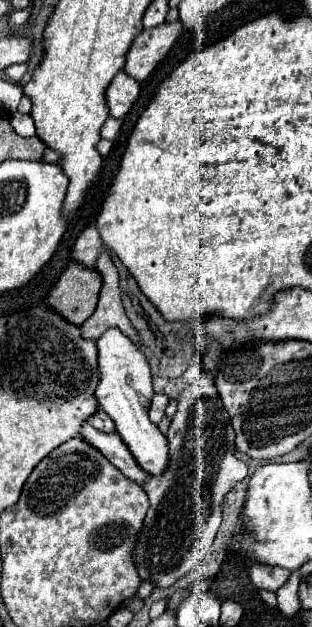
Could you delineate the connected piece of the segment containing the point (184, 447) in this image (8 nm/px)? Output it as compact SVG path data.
M202 373L180 393L168 443L170 467L164 475L152 477L144 485L148 487L150 509L134 549L140 577L156 583L156 587L170 587L192 569L190 547L198 537L202 521L210 519L216 529L220 527L224 495L248 473L248 467L234 457L234 429L214 389L212 373Z

